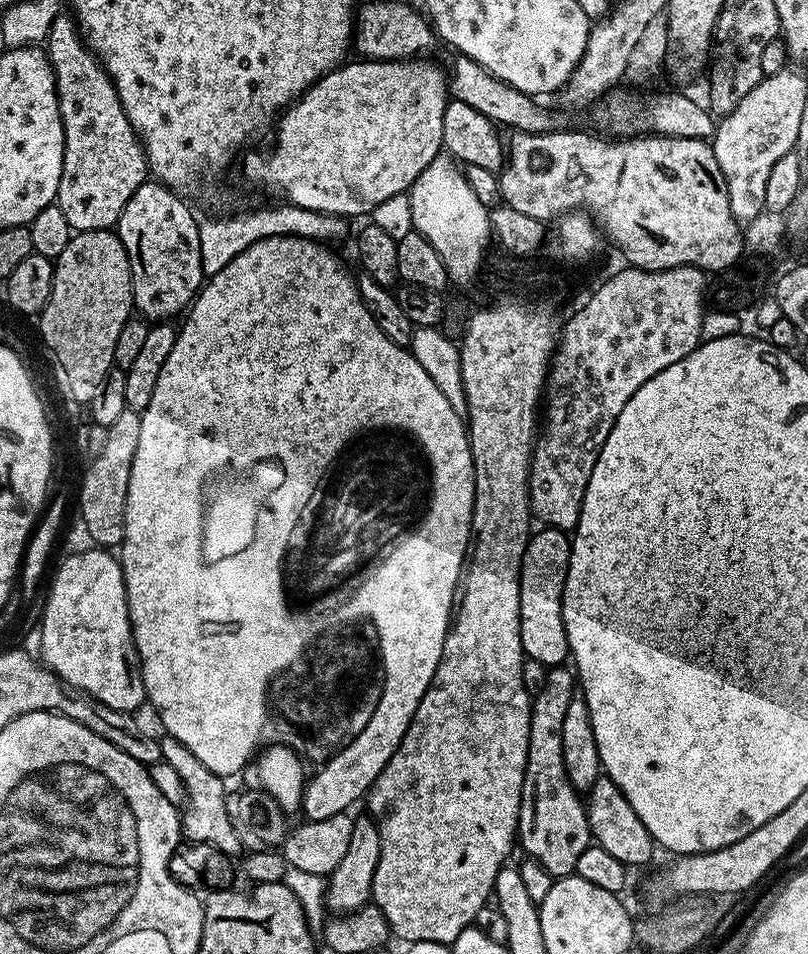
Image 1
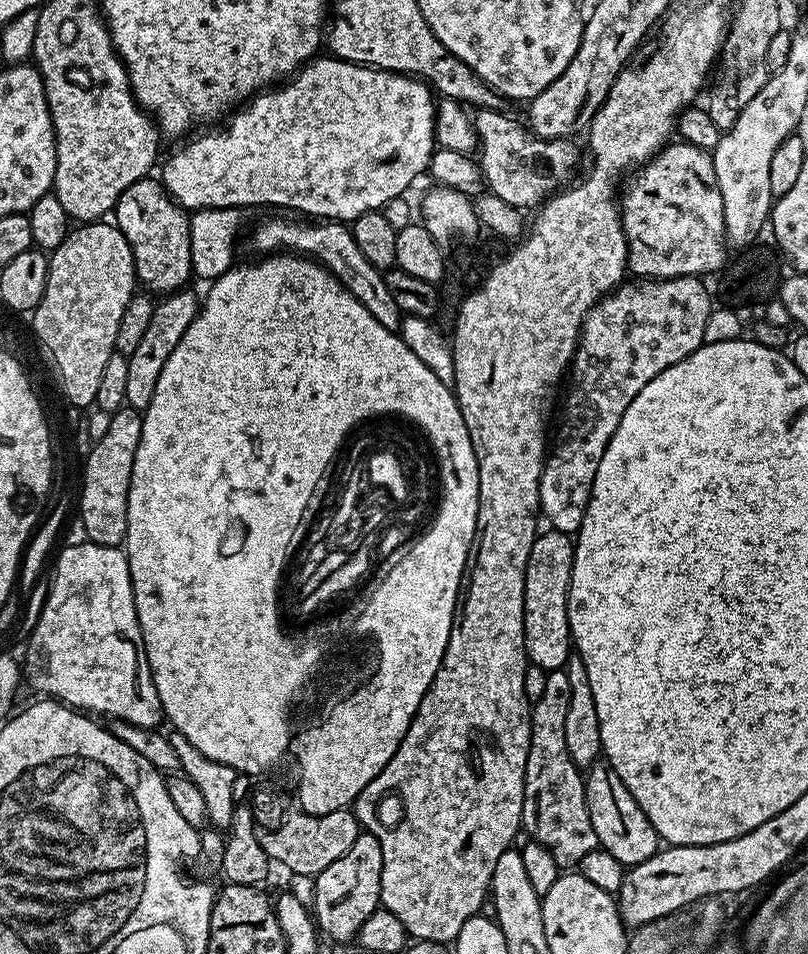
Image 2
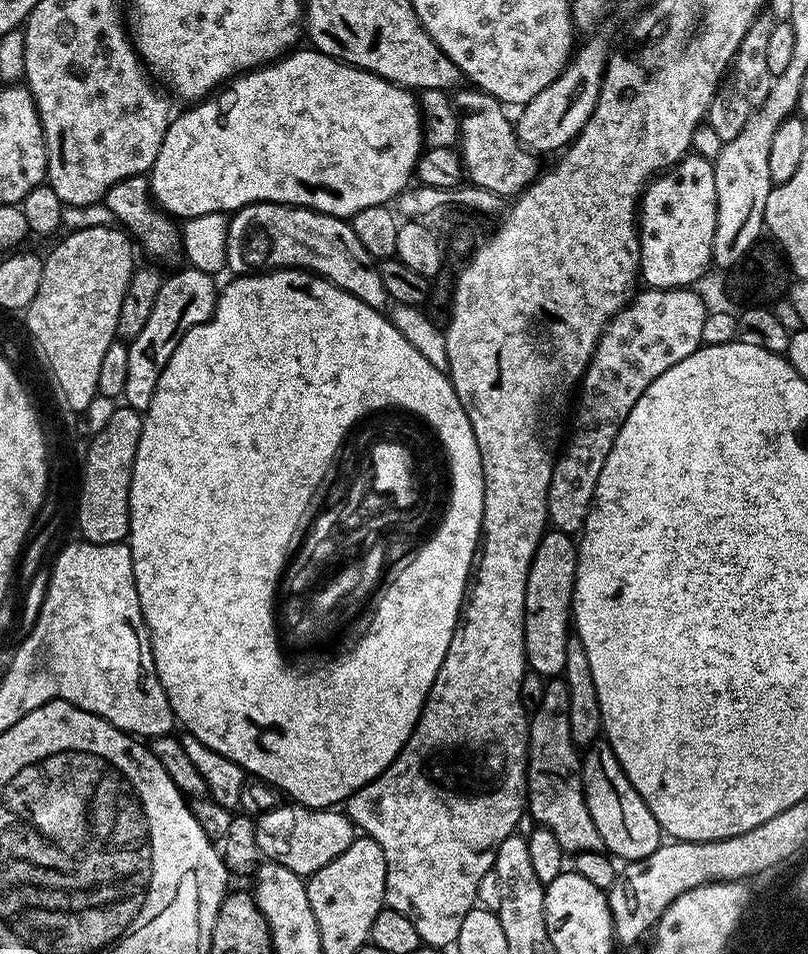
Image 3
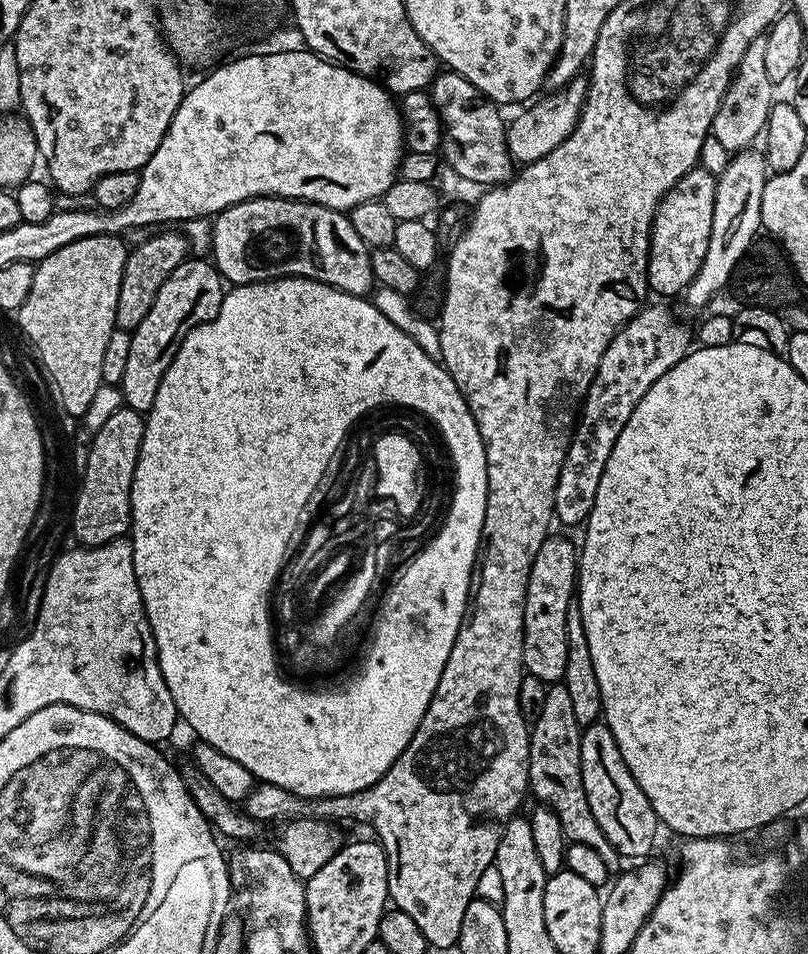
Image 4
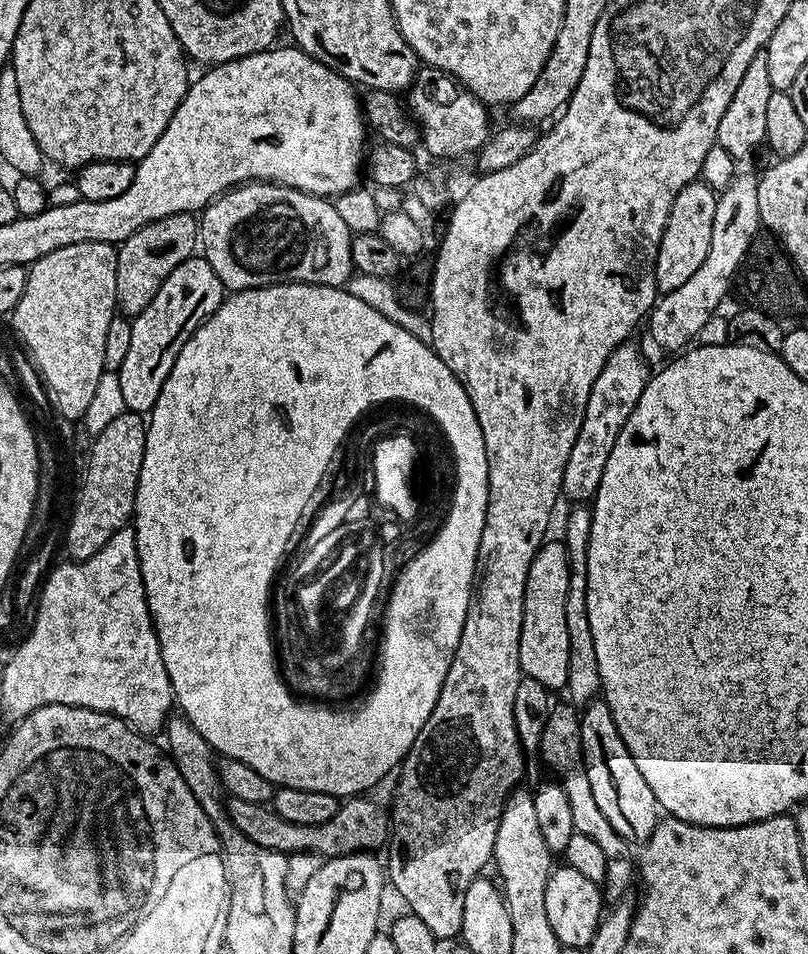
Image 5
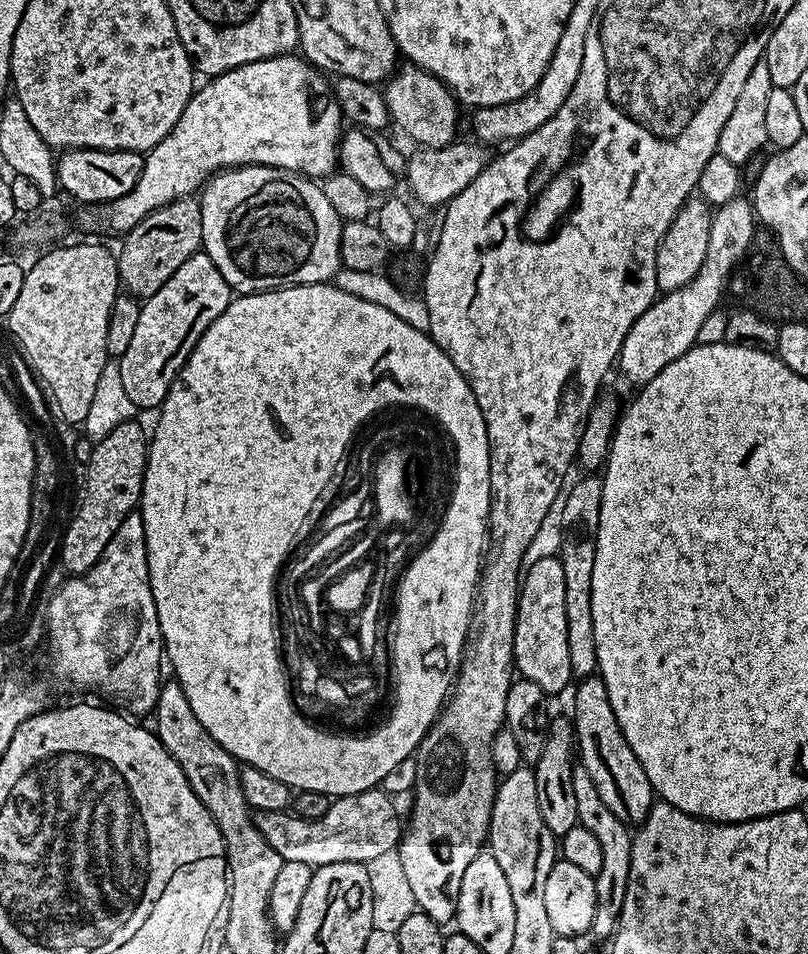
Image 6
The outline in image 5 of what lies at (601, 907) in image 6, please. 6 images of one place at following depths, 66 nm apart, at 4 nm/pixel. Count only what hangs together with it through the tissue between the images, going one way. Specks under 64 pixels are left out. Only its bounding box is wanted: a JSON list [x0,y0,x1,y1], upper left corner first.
[539,703,634,902]

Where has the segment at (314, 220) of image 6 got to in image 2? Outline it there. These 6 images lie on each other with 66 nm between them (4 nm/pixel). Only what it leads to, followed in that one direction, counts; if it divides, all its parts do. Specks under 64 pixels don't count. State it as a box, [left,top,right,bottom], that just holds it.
[252,220,402,330]

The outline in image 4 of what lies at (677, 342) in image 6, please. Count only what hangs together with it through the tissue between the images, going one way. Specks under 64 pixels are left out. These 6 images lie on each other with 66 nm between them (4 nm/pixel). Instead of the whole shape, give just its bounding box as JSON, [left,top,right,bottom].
[682,150,770,307]

